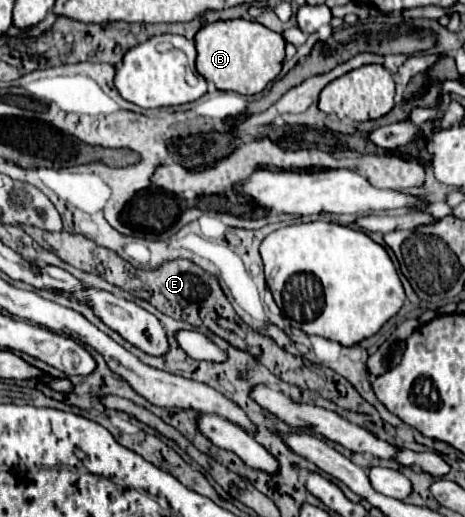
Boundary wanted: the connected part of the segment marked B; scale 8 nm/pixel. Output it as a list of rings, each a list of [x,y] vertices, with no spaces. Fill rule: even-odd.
[[[225,20],[203,26],[195,36],[197,72],[219,90],[233,90],[243,96],[261,94],[273,82],[285,60],[285,40],[281,34],[253,20]]]

